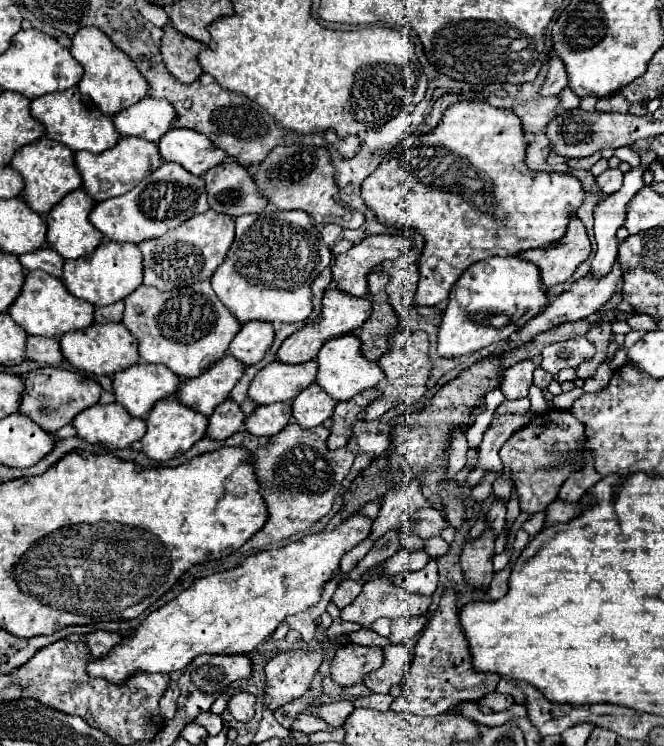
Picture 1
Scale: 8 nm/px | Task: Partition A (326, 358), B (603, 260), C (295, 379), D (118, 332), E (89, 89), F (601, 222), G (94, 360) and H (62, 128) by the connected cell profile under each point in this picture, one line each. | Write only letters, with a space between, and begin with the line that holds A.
A
B F
C
D G
E
H

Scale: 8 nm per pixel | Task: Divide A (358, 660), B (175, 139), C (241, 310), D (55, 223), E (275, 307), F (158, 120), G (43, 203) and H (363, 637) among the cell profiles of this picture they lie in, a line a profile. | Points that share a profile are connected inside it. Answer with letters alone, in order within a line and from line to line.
A
B
C E
D
F
G
H

